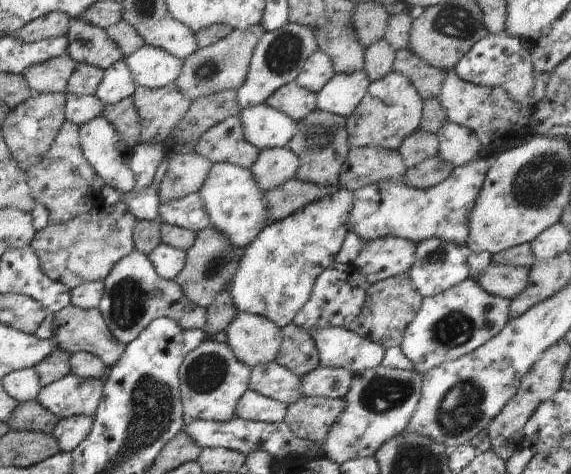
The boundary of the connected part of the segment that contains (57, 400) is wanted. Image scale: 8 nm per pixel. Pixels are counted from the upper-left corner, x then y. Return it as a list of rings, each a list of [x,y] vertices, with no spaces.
[[[110,369],[106,370],[104,378],[98,380],[83,380],[69,374],[41,388],[37,402],[59,420],[81,415],[94,417],[108,374]]]

